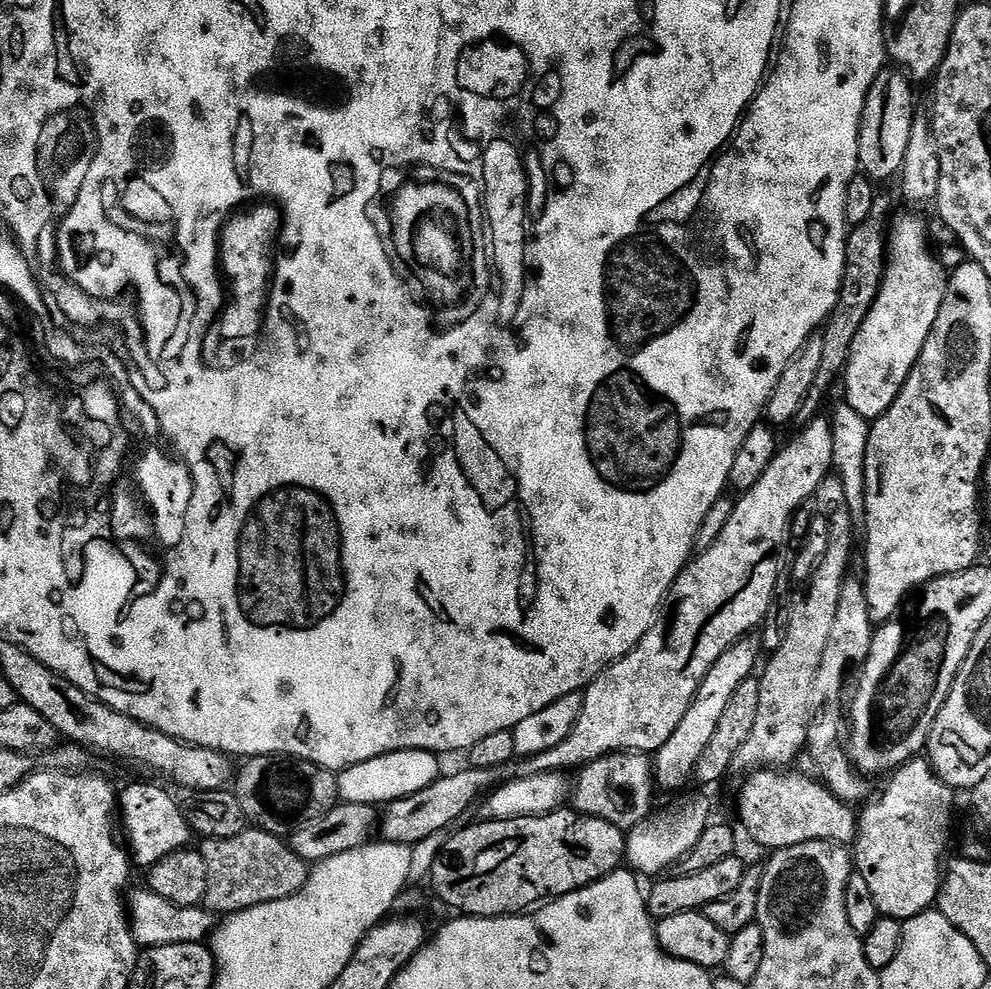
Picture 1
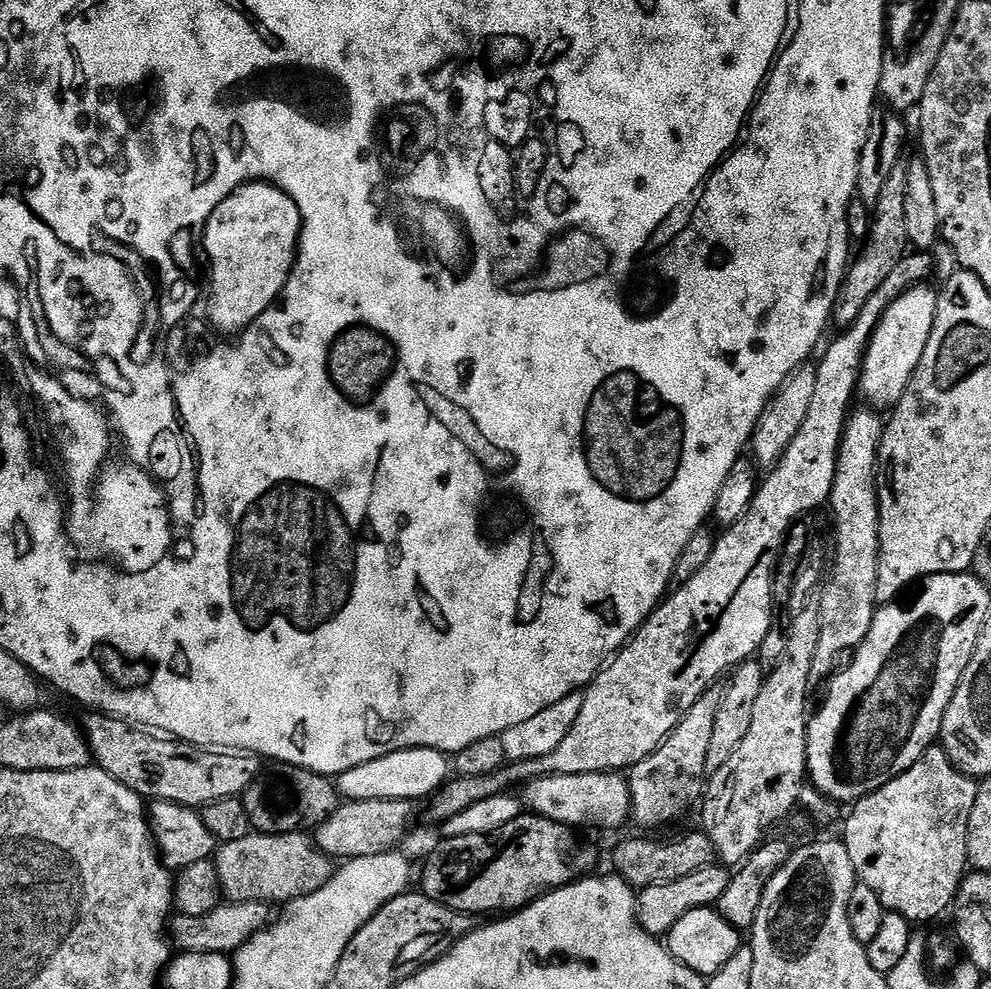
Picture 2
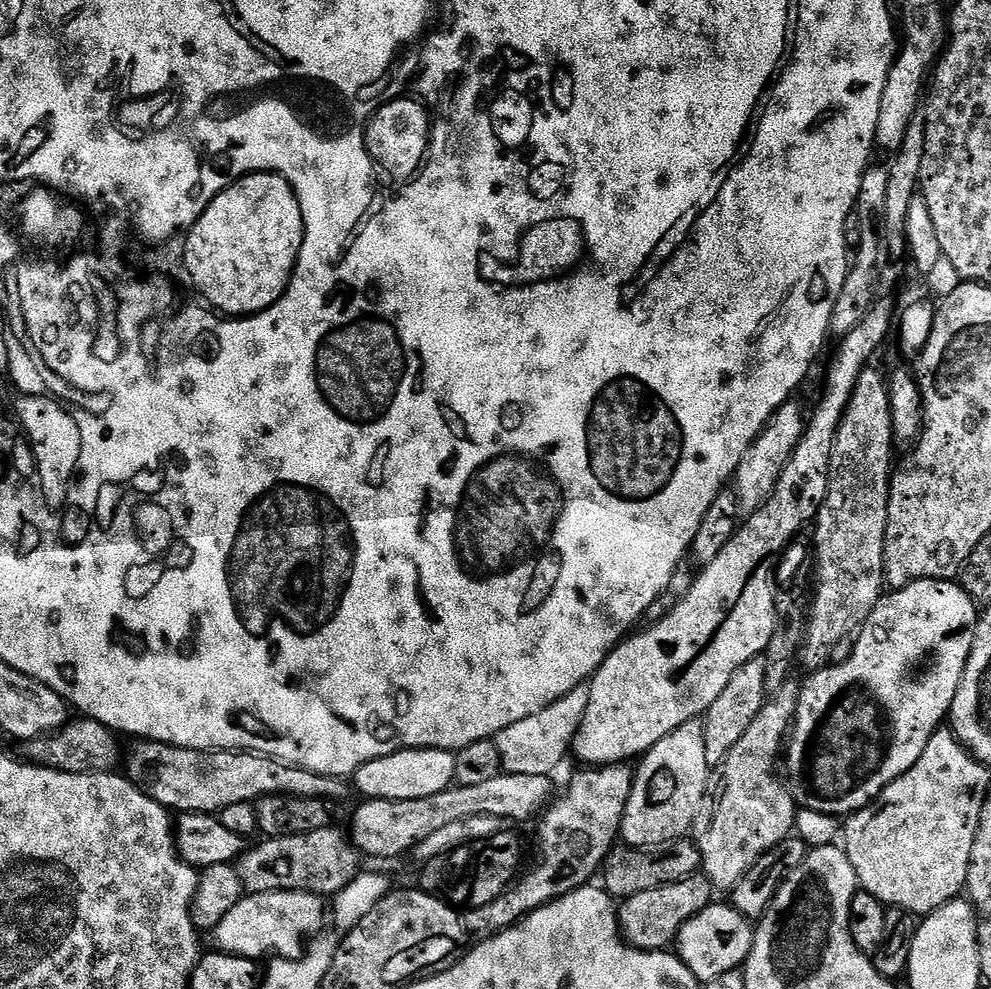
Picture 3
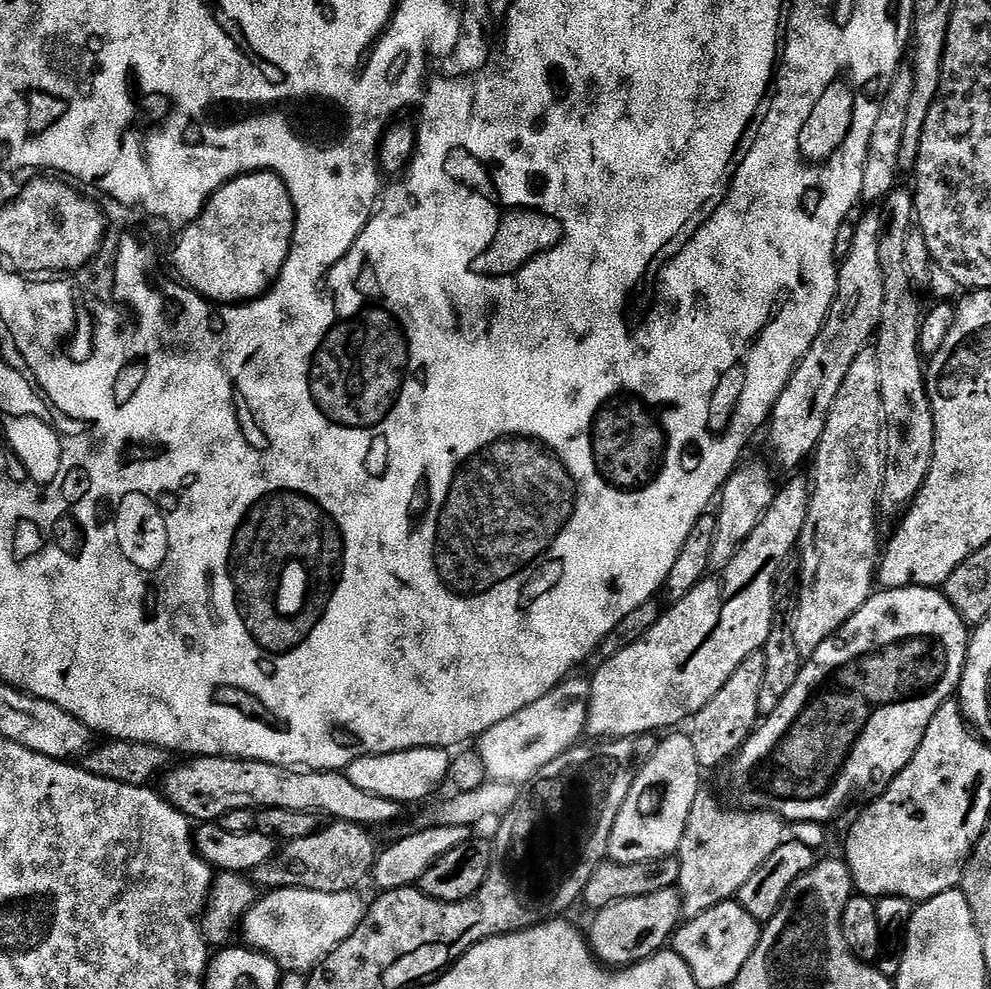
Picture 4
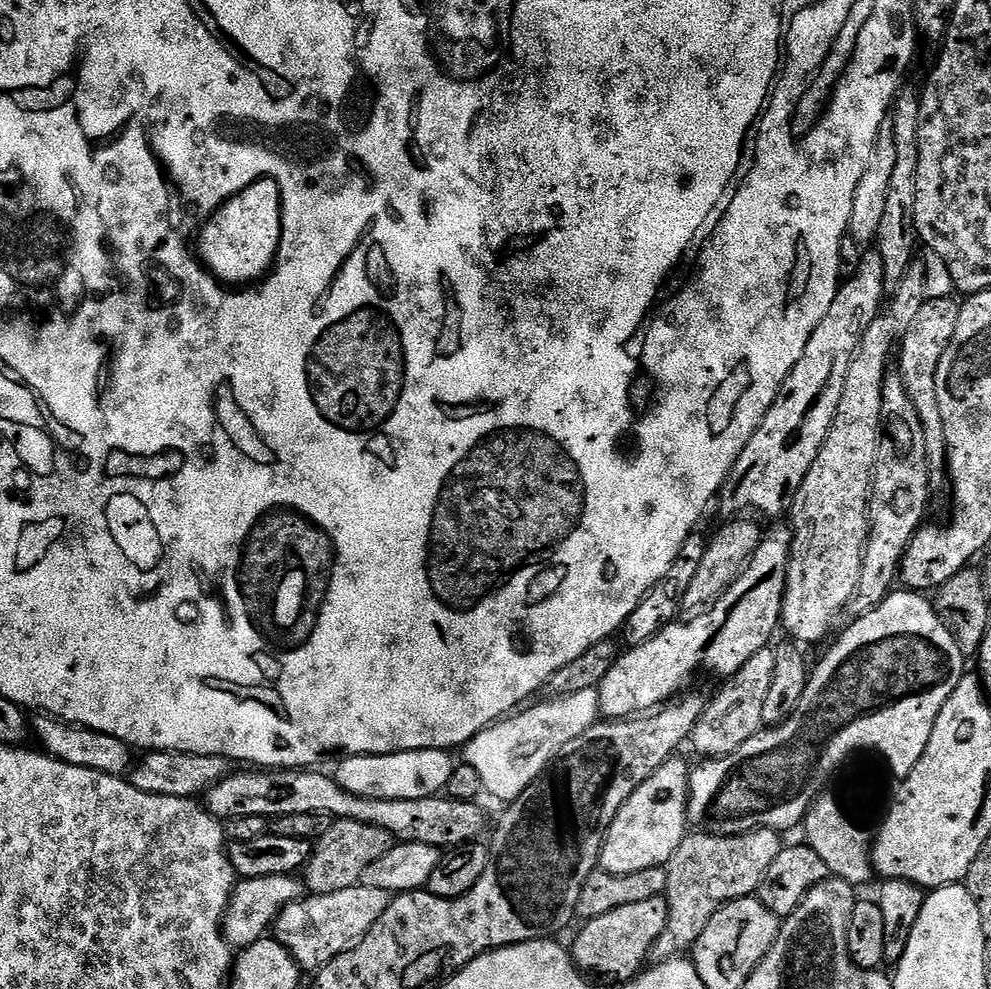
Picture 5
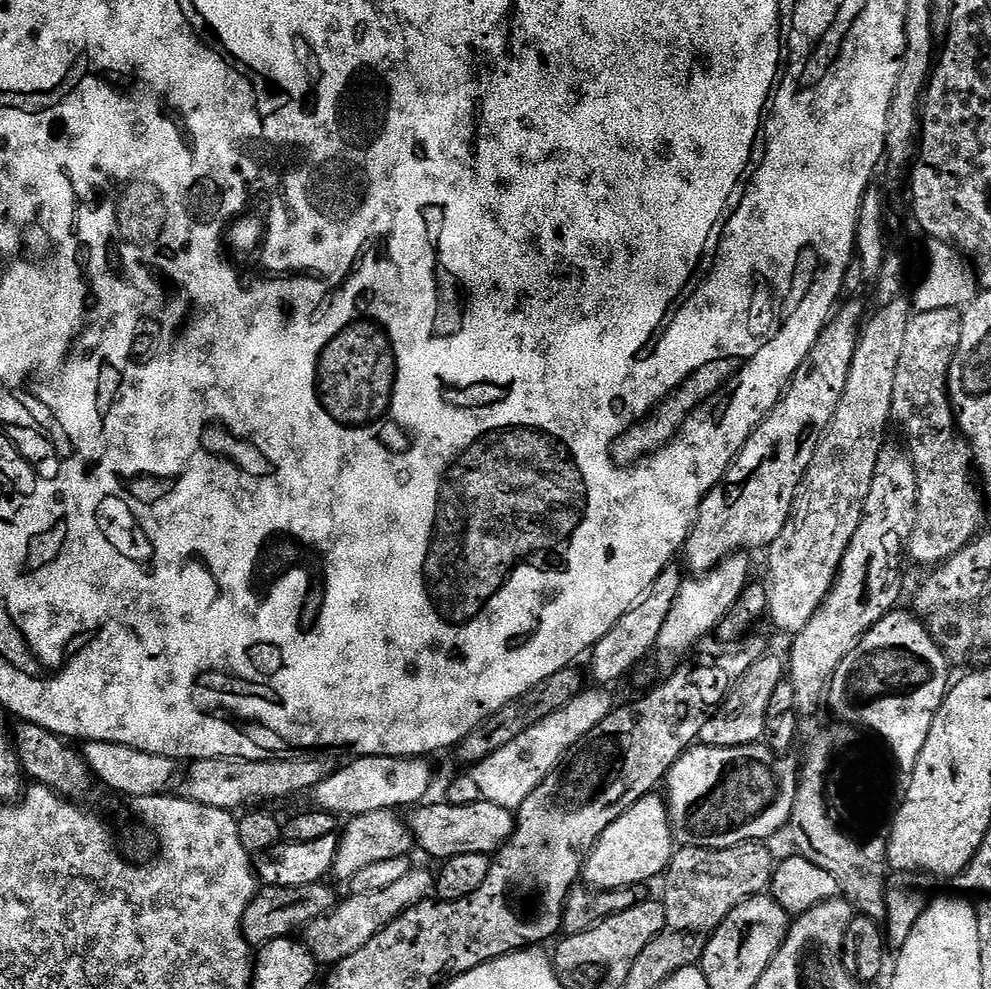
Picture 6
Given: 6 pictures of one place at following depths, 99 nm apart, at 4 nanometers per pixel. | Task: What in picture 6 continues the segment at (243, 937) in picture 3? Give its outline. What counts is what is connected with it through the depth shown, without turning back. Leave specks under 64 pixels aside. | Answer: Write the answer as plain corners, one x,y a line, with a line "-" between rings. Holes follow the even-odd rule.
413,870
406,874
406,878
394,882
394,886
386,886
386,890
367,892
357,896
349,895
348,900
341,899
332,911
322,918
308,925
306,929
306,943
308,951
316,959
317,965
334,966
342,958
350,958
354,950
362,950
374,934
378,934
387,924
394,922
407,908
413,908
420,901
429,899
434,888
434,876
430,871
419,872

